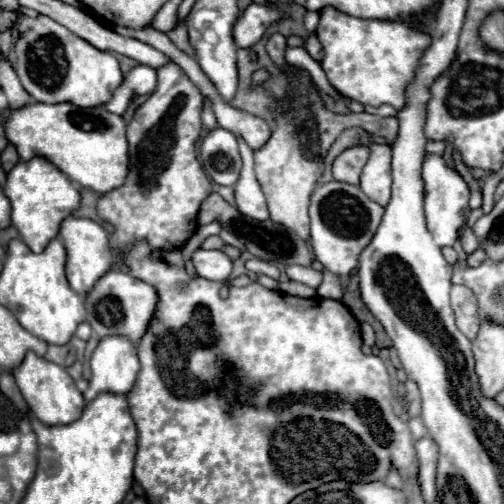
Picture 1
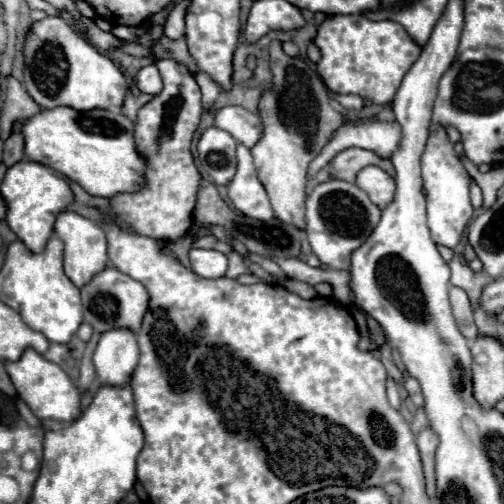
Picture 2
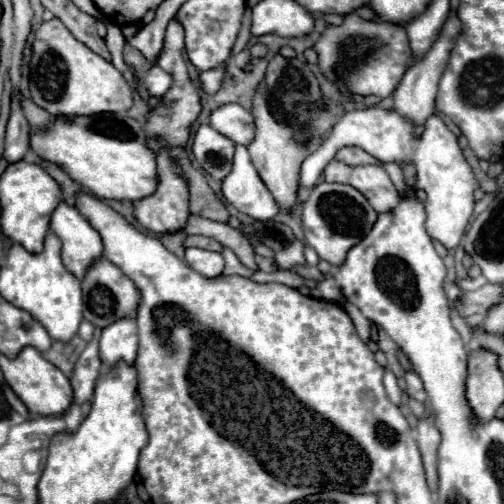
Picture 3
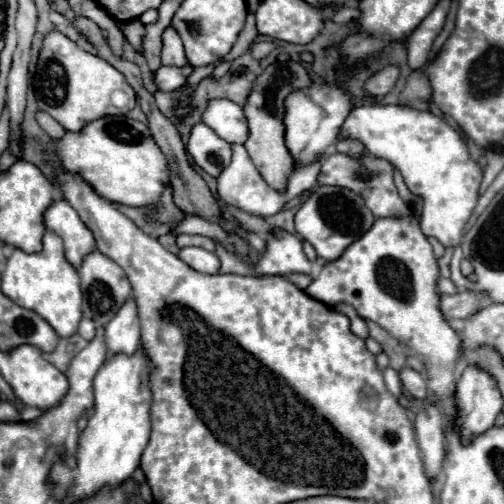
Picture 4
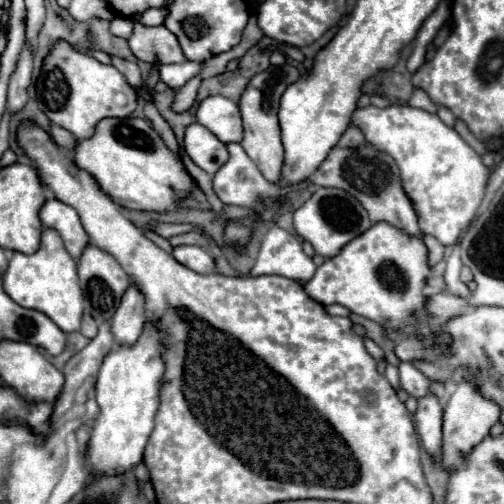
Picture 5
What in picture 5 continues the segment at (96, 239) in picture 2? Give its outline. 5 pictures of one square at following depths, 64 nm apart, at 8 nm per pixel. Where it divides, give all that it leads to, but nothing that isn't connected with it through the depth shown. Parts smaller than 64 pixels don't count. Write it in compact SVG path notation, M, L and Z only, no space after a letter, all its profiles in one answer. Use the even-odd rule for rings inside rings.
M50 198L44 204L44 208L40 210L40 220L46 228L52 228L62 236L64 246L74 260L78 260L82 256L84 248L90 244L90 238L88 238L86 230L82 228L82 222L80 222L76 210L56 198Z

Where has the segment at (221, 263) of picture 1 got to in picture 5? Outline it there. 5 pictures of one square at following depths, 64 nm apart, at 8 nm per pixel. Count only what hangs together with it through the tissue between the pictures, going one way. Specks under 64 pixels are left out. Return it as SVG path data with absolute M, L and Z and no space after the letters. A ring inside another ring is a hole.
M180 246L180 248L174 248L172 256L174 256L180 264L188 266L190 270L194 270L194 272L198 272L198 274L210 274L210 272L214 272L214 268L216 268L216 262L214 262L212 254L206 252L206 250L200 248L200 246Z

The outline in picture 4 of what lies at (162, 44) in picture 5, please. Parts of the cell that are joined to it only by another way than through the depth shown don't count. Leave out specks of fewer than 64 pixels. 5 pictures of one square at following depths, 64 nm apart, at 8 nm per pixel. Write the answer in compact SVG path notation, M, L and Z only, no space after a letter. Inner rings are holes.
M140 20L126 22L124 28L122 28L122 32L124 32L124 38L126 38L126 40L136 48L136 50L140 50L142 36L144 36L144 24L142 24ZM168 26L164 30L162 42L164 42L164 48L162 48L162 64L164 66L186 66L188 64L188 60L184 56L182 40L174 28Z

